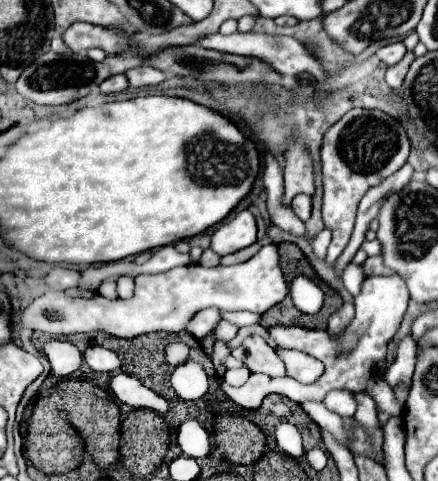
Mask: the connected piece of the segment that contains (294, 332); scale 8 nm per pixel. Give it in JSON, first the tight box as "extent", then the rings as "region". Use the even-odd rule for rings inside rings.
{"extent":[220,274,410,410],"region":[[[392,274],[392,276],[372,276],[372,278],[366,278],[362,282],[360,294],[354,300],[355,316],[350,324],[348,324],[348,328],[344,330],[344,334],[332,336],[326,330],[304,330],[304,328],[298,328],[298,326],[268,328],[270,336],[281,347],[296,349],[316,358],[316,360],[320,360],[326,366],[322,378],[318,378],[314,384],[304,385],[299,384],[290,377],[274,379],[266,376],[266,374],[252,374],[248,378],[248,382],[244,386],[240,386],[240,388],[228,386],[222,380],[220,382],[222,390],[224,390],[224,394],[232,402],[236,402],[238,406],[248,408],[248,410],[260,408],[262,400],[272,393],[284,394],[290,400],[294,400],[296,404],[302,404],[306,400],[322,402],[324,396],[330,390],[336,390],[336,388],[338,390],[350,390],[350,392],[362,392],[362,390],[366,390],[366,384],[368,384],[368,380],[372,376],[372,366],[378,360],[386,358],[388,342],[394,338],[394,334],[400,328],[400,322],[402,322],[404,312],[408,308],[408,300],[410,300],[410,294],[408,294],[408,288],[406,288],[406,284],[404,284],[404,280],[400,276],[396,278]],[[370,290],[374,290],[374,294],[370,294]]]}

